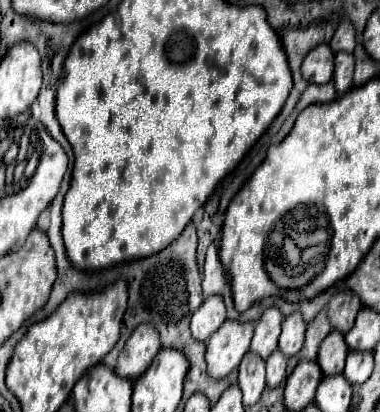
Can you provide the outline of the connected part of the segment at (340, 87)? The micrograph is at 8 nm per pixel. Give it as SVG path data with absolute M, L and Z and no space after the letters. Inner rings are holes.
M337 53L335 55L335 75L333 75L333 83L335 83L337 95L345 95L351 89L353 63L355 63L355 59L353 59L351 53Z

